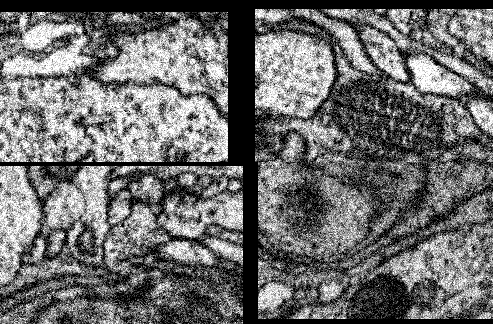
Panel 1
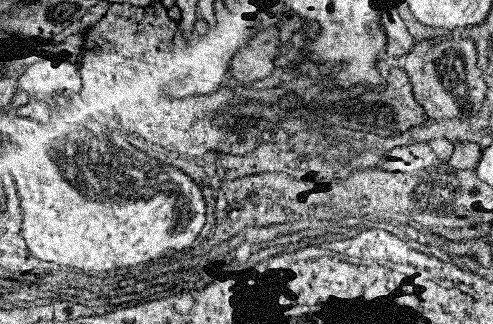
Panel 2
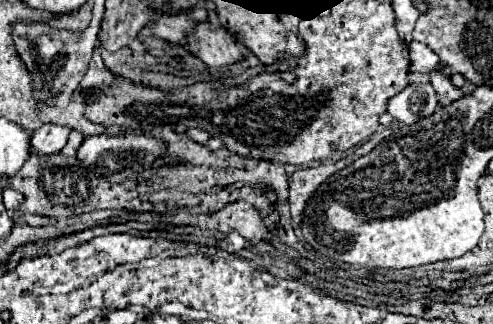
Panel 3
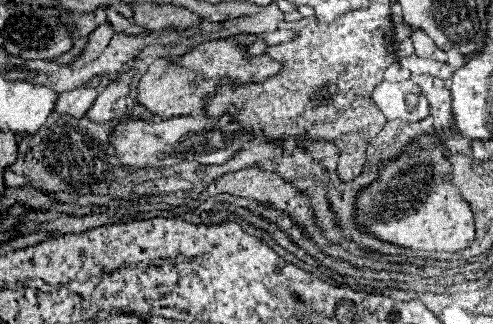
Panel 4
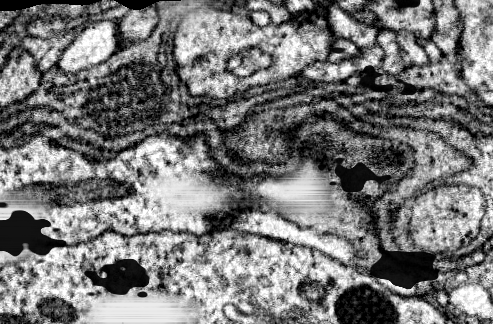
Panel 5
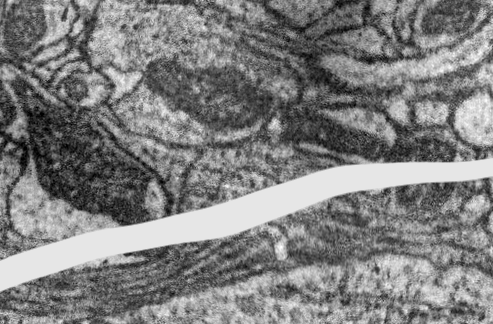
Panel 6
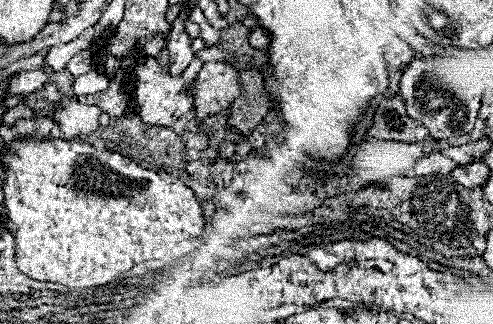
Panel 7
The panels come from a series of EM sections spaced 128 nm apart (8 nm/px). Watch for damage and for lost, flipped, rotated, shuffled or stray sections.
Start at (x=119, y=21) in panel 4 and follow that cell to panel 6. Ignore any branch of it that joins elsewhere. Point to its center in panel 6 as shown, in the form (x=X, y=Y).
(x=346, y=16)

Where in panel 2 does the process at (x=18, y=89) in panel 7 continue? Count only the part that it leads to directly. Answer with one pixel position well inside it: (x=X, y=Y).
(x=55, y=75)

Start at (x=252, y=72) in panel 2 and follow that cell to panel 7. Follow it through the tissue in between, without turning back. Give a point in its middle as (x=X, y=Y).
(x=218, y=84)

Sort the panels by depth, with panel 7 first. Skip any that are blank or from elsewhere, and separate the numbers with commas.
7, 2, 3, 6, 4, 1, 5

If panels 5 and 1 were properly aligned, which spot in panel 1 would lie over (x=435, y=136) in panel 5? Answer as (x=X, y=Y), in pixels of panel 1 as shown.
(x=53, y=301)

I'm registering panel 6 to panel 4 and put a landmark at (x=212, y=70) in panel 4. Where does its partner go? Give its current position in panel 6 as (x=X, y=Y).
(x=276, y=45)

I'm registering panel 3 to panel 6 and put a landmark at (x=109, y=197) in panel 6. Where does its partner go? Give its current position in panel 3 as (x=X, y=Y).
(x=381, y=211)

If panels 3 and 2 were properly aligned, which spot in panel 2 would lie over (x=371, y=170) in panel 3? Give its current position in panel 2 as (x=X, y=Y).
(x=128, y=166)

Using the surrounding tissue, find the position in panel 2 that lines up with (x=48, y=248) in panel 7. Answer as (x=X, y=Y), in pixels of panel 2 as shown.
(x=59, y=239)

